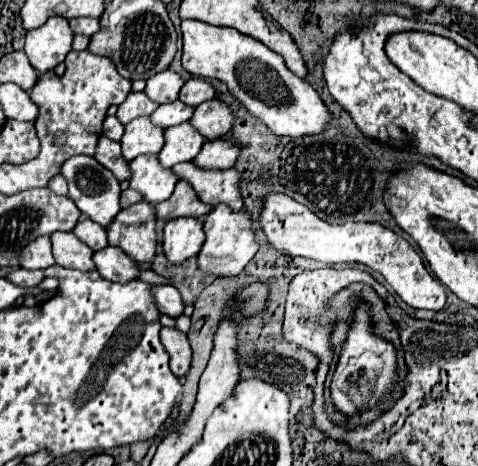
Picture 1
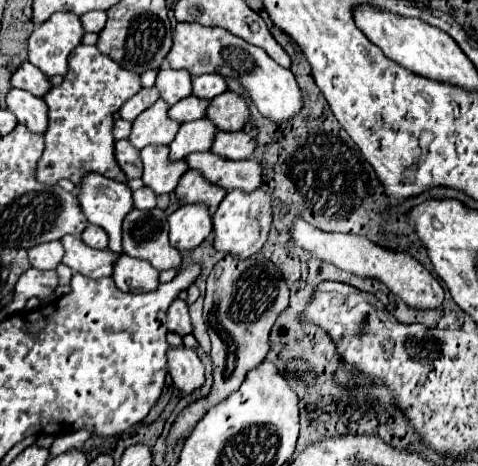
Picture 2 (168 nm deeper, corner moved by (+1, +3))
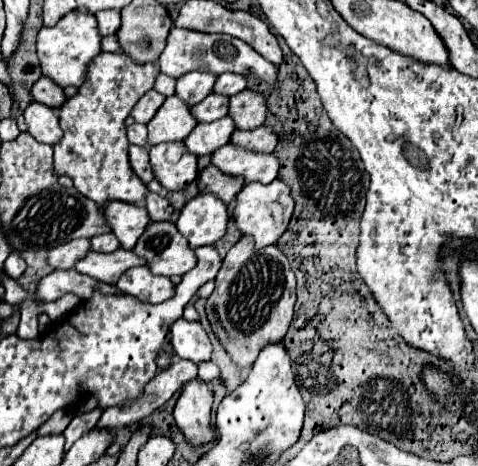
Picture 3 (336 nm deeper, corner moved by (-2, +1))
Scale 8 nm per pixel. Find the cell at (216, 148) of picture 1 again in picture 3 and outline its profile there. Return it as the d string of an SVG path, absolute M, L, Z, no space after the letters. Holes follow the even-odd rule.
M261 125L259 129L249 129L249 131L237 129L231 137L231 143L247 147L251 151L259 151L259 153L273 153L277 141L279 137L273 135L273 129L267 125Z

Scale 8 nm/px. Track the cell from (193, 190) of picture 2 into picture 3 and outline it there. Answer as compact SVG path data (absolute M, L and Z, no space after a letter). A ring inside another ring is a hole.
M207 165L199 173L199 191L201 193L215 193L223 203L235 199L235 195L243 189L245 181L233 175L219 171L215 165Z

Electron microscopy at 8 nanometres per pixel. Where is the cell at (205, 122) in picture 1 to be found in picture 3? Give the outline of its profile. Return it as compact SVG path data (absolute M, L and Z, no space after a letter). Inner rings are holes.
M245 89L231 97L229 117L235 121L237 129L255 129L263 125L267 115L267 99L259 91Z

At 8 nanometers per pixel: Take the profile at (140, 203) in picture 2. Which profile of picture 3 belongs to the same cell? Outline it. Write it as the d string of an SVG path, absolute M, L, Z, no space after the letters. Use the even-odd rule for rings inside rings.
M157 193L147 195L147 211L153 221L171 221L171 215L173 215L171 203Z

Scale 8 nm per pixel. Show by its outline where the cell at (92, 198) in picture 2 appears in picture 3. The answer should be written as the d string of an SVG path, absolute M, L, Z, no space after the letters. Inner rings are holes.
M111 201L103 207L103 211L123 249L133 249L139 241L139 235L143 235L143 231L147 229L147 223L151 223L147 209L141 209L133 203Z

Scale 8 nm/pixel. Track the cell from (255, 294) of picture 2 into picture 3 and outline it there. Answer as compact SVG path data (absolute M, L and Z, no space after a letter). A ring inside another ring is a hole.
M243 235L229 249L223 267L215 277L215 291L207 299L205 307L213 333L241 369L251 367L265 345L283 341L297 299L295 273L283 251L277 249L277 245L257 251L253 243L251 237Z

